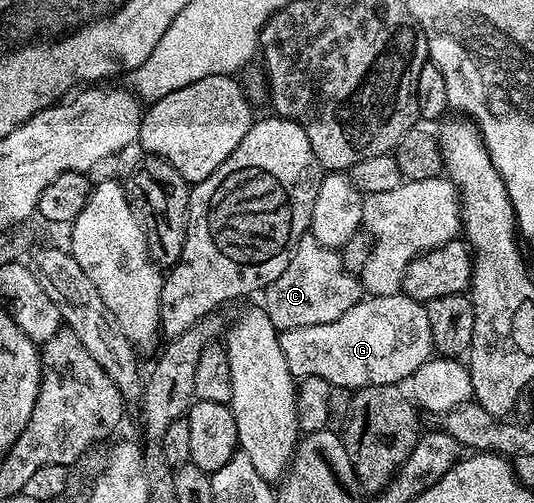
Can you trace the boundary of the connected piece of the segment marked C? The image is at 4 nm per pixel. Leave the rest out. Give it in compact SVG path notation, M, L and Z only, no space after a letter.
M310 237L299 240L292 250L289 265L285 265L285 273L281 273L281 277L268 285L261 295L263 311L269 321L273 321L276 331L337 321L341 313L349 313L349 309L353 309L353 305L357 305L364 298L365 292L358 278L347 272L339 255L342 254L336 248L321 245Z

